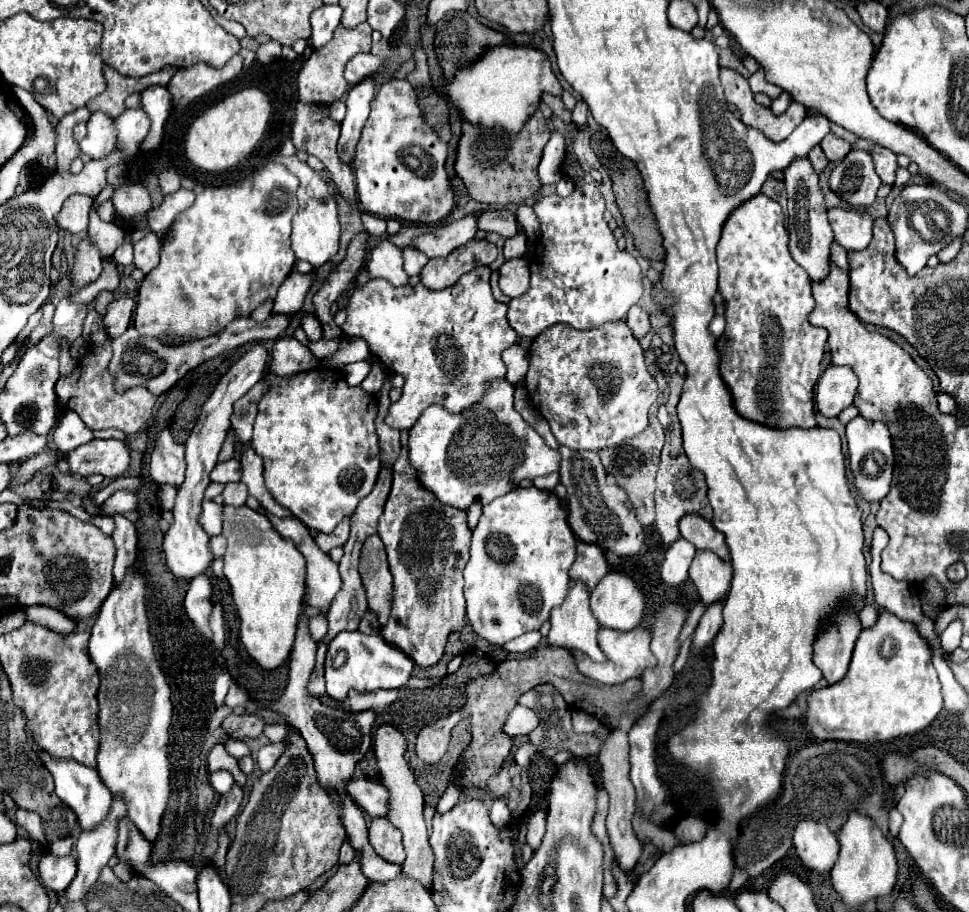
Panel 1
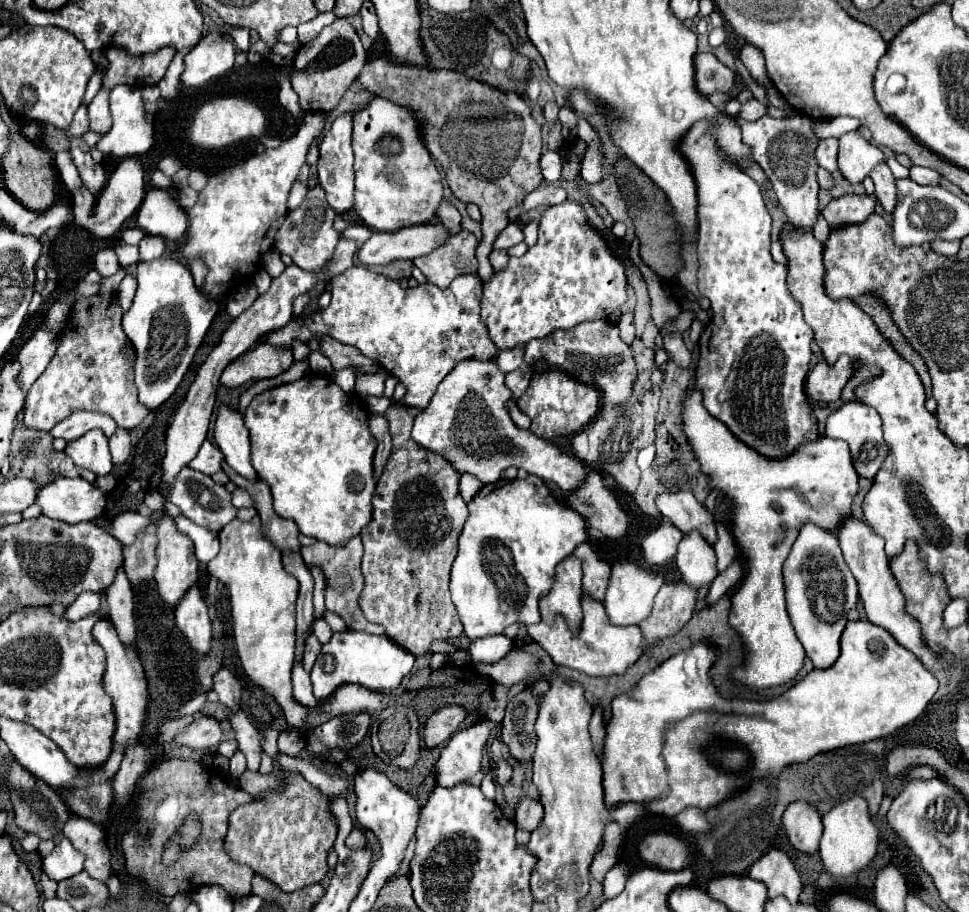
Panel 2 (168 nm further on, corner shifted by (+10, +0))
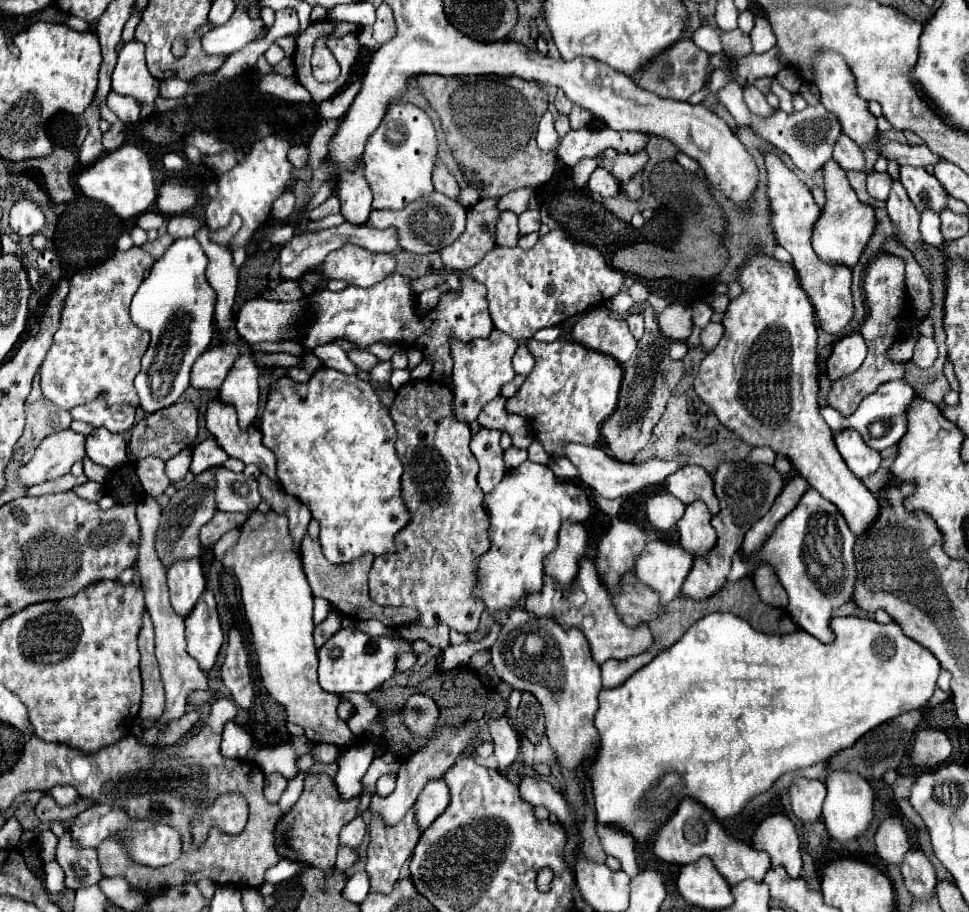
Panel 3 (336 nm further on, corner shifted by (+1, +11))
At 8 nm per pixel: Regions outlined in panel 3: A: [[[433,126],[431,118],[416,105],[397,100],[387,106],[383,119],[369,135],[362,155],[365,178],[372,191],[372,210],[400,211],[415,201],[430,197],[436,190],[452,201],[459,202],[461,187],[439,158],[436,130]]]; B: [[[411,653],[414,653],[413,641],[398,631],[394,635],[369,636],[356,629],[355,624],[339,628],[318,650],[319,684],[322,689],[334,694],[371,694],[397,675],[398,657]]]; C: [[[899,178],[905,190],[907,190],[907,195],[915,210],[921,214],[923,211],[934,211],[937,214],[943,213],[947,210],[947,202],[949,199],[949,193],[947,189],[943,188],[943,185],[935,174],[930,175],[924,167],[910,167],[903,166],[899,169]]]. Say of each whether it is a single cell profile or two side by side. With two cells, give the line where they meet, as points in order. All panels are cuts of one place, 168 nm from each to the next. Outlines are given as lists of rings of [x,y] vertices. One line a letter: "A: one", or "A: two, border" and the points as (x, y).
A: two, border (439, 159), (434, 167), (431, 179), (432, 185), (436, 189)
B: one
C: one

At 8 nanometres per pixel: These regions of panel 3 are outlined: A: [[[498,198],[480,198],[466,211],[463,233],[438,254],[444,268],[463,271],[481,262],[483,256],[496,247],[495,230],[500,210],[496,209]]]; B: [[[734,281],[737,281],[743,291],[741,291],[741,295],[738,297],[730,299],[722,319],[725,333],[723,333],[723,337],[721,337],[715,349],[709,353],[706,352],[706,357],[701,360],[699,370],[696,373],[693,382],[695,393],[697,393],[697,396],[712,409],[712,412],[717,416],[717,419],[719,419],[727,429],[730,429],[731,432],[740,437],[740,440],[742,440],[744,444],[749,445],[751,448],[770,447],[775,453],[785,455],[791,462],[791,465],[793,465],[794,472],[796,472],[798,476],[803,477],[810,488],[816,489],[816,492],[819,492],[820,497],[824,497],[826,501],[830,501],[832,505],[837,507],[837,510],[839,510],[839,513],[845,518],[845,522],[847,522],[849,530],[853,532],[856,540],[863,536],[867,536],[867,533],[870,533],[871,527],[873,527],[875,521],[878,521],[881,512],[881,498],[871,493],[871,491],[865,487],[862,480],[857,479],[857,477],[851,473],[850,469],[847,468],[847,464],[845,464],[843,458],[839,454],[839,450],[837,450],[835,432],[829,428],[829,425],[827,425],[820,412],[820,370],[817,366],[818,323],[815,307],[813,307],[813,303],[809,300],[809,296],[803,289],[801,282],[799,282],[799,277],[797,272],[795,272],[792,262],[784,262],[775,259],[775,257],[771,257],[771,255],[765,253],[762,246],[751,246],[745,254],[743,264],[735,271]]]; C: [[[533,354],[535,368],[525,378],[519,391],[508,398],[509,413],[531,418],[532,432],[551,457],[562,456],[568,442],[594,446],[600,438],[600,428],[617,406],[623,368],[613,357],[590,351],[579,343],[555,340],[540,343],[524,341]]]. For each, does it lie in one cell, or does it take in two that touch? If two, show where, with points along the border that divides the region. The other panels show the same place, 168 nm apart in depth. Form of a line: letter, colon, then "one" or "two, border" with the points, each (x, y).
A: one
B: one
C: one

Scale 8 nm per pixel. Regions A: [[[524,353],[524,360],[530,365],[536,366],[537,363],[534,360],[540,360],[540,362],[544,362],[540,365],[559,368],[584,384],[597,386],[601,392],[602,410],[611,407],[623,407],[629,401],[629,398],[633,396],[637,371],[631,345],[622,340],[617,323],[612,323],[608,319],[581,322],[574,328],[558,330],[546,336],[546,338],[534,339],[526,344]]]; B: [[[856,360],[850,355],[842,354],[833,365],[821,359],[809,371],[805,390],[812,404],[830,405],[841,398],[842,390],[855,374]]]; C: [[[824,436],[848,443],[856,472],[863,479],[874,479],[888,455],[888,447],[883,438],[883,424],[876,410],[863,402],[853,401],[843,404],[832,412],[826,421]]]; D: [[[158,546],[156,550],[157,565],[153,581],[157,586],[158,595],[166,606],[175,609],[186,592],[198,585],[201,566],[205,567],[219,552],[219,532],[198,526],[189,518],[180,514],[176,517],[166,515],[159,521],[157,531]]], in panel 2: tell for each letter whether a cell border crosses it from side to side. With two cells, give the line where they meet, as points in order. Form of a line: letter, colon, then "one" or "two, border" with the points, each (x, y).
A: one
B: one
C: one
D: two, border (173, 518), (176, 526), (189, 537), (193, 544), (194, 555), (200, 566)

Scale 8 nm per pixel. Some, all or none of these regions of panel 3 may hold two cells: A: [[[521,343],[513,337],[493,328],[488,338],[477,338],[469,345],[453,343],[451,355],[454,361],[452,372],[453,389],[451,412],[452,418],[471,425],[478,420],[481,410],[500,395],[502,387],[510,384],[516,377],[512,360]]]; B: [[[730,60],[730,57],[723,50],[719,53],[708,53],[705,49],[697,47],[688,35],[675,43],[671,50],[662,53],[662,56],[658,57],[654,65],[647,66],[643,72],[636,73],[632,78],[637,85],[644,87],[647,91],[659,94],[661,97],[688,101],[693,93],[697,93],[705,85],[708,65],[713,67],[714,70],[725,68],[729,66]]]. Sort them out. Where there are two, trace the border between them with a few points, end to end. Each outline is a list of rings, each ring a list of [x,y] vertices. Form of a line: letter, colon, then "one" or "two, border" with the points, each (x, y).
A: one
B: one

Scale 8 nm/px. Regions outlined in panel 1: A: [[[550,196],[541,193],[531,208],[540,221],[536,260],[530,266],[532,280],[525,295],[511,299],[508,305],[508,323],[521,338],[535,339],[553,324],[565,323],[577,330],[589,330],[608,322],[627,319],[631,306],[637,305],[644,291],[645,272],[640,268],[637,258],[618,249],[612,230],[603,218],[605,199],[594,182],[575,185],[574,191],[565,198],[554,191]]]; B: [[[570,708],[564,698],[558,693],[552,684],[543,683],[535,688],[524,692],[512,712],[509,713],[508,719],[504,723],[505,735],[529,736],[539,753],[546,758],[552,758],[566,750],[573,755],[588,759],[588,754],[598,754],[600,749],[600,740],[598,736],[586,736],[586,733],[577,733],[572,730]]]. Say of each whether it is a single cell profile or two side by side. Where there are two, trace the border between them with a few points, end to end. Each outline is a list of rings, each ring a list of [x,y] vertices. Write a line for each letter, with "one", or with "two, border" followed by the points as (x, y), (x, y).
A: one
B: two, border (517, 705), (527, 706), (539, 720), (539, 723), (529, 735)

